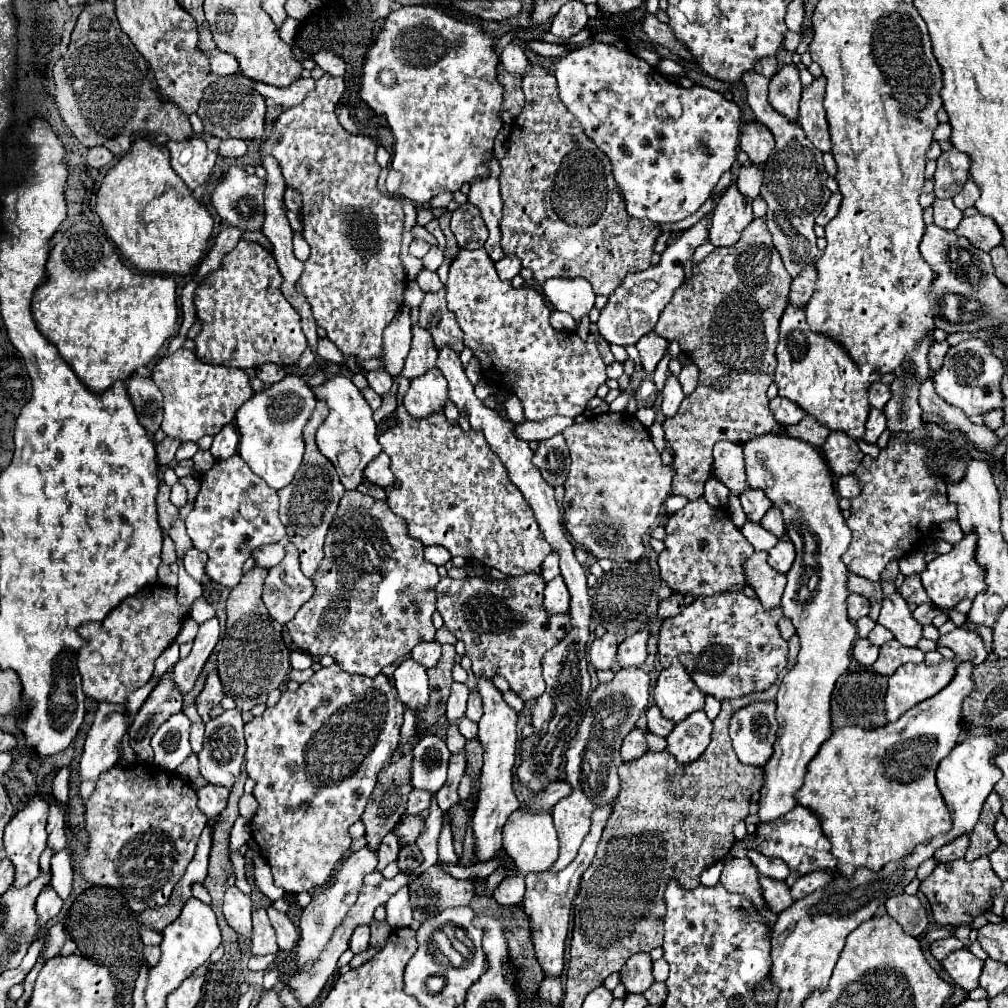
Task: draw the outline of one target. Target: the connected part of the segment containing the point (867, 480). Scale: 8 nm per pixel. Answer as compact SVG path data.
M923 423L919 431L911 433L911 441L907 441L901 433L889 439L887 447L881 449L877 459L873 459L871 455L865 455L863 461L859 463L859 469L855 471L855 477L861 485L861 493L855 499L851 499L851 509L849 509L851 515L847 517L847 527L853 533L853 541L847 553L843 555L843 563L847 565L847 569L869 581L879 581L881 571L891 561L899 561L911 551L931 543L943 521L955 521L957 505L947 501L949 499L947 483L957 483L961 481L961 477L965 477L965 465L969 465L969 461L973 459L971 449L979 451L977 445L965 441L965 435L961 431L955 431L955 429L947 431L941 425Z

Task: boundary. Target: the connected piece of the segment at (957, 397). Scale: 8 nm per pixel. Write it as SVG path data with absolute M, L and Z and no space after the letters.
M969 339L969 341L961 341L955 347L949 347L943 367L933 375L933 383L941 399L961 409L967 417L971 417L971 415L985 415L993 409L1001 409L1003 375L1005 375L1005 365L1001 365L1001 361L993 357L993 347L983 339Z

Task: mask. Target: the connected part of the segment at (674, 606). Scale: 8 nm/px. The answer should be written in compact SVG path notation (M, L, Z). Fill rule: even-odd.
M673 593L671 597L667 597L667 599L663 599L663 601L659 603L659 619L675 617L675 615L679 615L683 609L685 609L683 597L681 597L679 593Z

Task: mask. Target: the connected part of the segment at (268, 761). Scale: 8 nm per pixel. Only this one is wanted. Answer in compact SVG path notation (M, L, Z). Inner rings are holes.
M337 663L317 671L295 693L283 691L275 707L265 709L261 717L245 723L247 773L255 781L253 795L259 803L257 815L251 819L251 833L271 867L277 887L287 893L311 893L327 885L349 851L349 827L361 819L377 783L377 773L389 763L389 757L399 745L401 725L401 701L397 701L397 691L383 673L373 679L351 675Z

